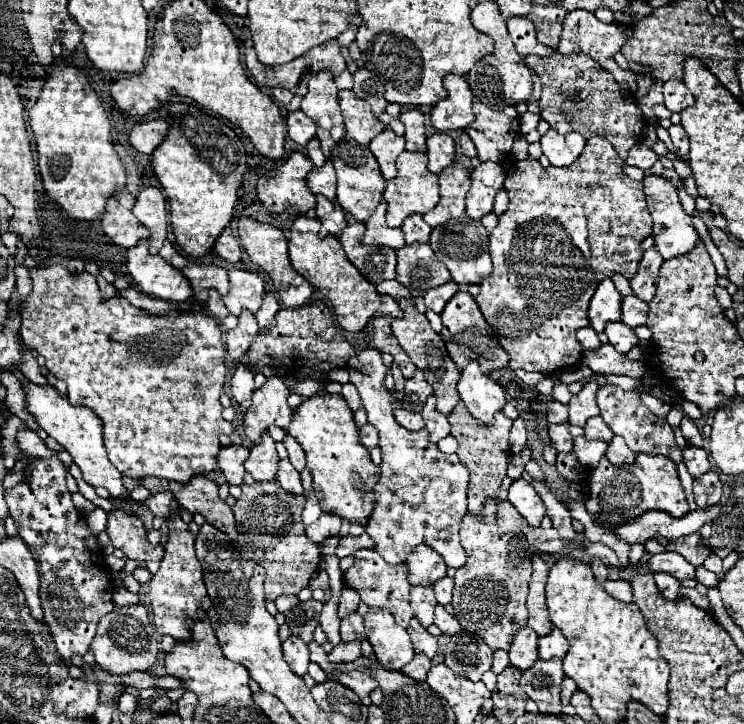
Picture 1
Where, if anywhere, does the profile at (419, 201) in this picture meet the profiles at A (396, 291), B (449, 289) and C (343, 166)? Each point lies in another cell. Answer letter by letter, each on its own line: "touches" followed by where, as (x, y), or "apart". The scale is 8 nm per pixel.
A: apart
B: apart
C: touches (384, 189)

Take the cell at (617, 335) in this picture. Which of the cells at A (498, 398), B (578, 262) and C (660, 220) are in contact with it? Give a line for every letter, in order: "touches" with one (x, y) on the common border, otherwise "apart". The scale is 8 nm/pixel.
A: apart
B: apart
C: apart

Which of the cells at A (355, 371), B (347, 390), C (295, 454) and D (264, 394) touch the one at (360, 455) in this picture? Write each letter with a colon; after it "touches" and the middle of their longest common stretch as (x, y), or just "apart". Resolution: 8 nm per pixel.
A: touches (373, 495)
B: touches (341, 396)
C: touches (301, 447)
D: touches (290, 420)

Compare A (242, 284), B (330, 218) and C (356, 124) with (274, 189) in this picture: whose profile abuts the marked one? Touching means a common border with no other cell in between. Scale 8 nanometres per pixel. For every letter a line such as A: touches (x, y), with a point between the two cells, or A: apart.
A: apart
B: touches (316, 203)
C: apart

